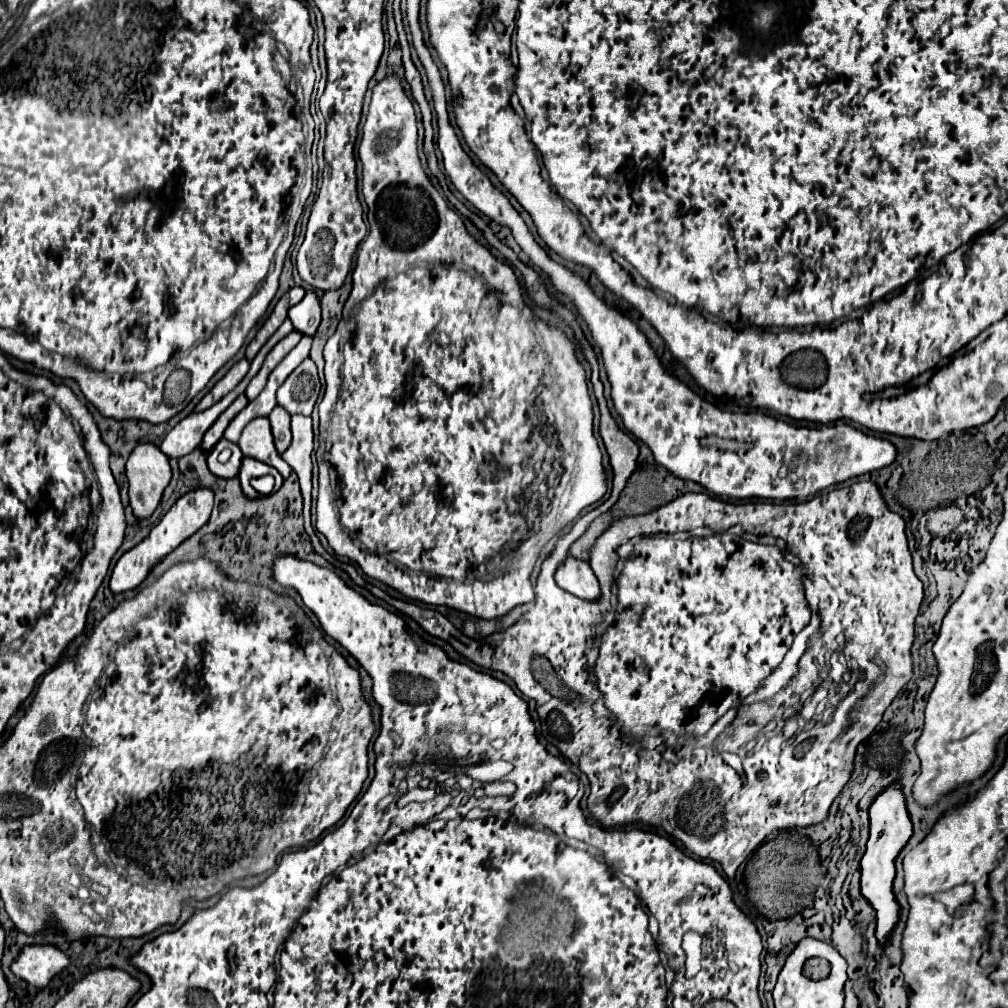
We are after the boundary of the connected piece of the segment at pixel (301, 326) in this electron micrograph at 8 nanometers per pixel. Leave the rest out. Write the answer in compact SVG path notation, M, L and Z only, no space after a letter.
M306 292L306 296L302 298L302 302L298 302L296 306L290 308L288 318L294 324L294 330L306 334L306 336L314 336L316 328L320 324L320 300L314 292Z

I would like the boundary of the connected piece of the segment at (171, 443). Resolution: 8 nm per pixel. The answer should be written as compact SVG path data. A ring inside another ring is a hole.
M242 382L234 392L230 392L226 398L222 398L220 402L216 402L214 406L210 406L204 412L192 412L188 414L182 422L178 422L162 440L160 448L166 456L170 458L182 458L186 454L190 454L200 442L204 432L216 422L216 418L234 402L234 398L242 392L242 388L246 386L246 382Z

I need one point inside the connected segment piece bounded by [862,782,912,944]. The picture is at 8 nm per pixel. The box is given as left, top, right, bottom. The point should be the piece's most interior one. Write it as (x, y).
(890, 827)

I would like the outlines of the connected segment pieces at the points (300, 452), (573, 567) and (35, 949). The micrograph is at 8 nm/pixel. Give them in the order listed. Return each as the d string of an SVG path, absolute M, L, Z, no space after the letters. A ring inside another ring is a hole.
M296 414L296 416L292 416L292 444L282 454L282 458L298 474L300 488L302 488L302 498L304 498L304 526L306 526L308 536L312 538L314 550L326 558L326 554L330 554L330 552L320 544L320 538L318 538L318 534L316 534L316 530L312 528L312 522L310 522L310 490L312 490L312 460L310 460L310 454L312 454L312 418Z
M568 556L554 574L556 584L570 594L576 594L584 600L596 600L600 596L598 580L586 560Z
M26 944L10 964L10 970L20 980L34 988L46 988L52 978L68 968L72 956L54 944Z

